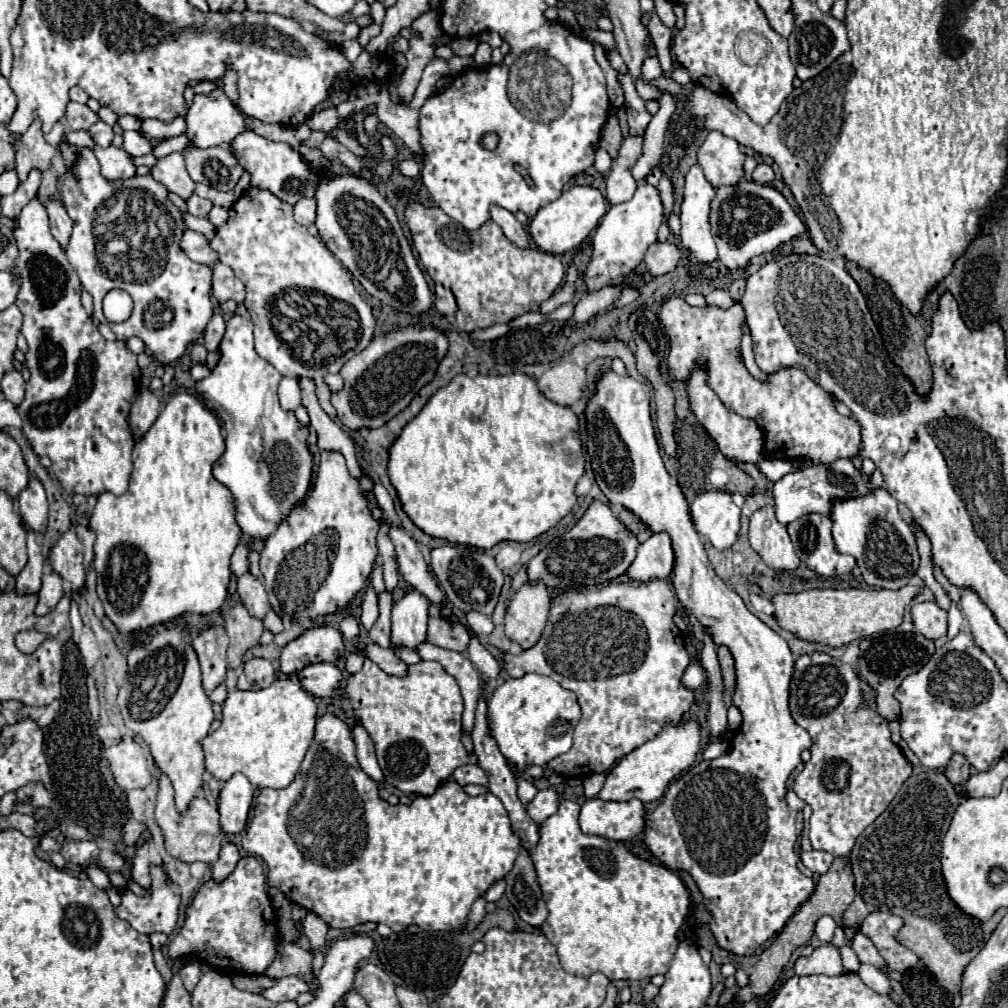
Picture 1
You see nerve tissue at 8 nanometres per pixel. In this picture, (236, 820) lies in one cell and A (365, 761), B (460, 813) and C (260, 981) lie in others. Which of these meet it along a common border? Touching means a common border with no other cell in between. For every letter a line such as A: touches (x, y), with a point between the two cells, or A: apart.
A: apart
B: touches (249, 815)
C: apart

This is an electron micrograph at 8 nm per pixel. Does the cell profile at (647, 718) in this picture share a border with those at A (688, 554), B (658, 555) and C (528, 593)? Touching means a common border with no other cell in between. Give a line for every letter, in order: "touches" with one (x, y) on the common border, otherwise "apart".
A: touches (674, 593)
B: touches (651, 579)
C: touches (544, 624)

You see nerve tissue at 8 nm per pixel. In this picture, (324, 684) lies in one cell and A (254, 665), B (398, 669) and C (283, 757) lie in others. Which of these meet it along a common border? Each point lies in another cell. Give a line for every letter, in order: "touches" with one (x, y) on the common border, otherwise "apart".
A: apart
B: apart
C: touches (304, 688)

